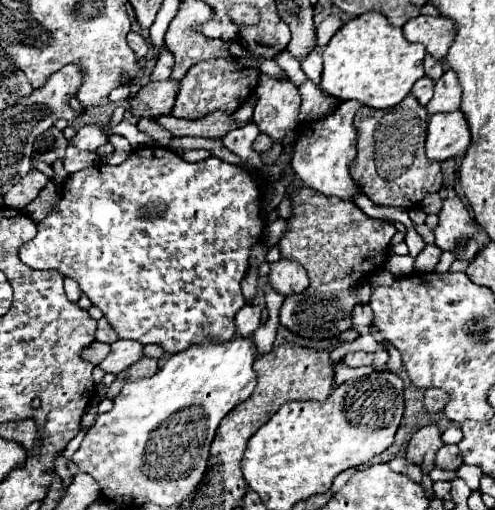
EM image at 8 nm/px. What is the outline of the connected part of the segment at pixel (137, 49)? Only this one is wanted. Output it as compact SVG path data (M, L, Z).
M134 31L128 35L128 45L134 49L134 53L138 55L138 59L144 59L144 55L146 55L148 49L150 49L148 41L146 41L142 35L134 33Z

